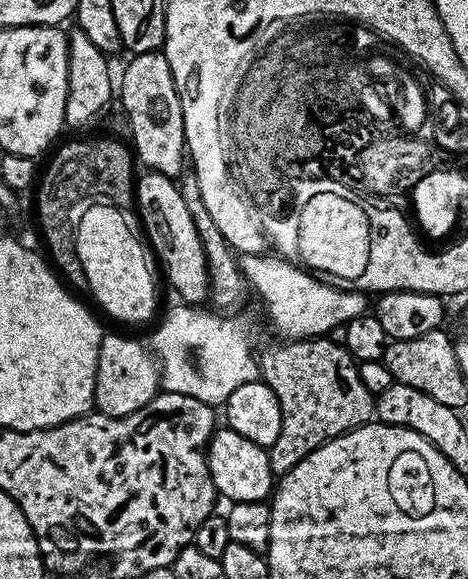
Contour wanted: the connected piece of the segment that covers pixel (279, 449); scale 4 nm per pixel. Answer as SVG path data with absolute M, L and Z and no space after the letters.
M306 338L300 341L281 341L281 346L272 346L263 355L259 355L260 378L278 396L278 408L282 408L282 432L278 432L278 440L267 447L268 459L273 475L283 476L297 466L303 458L314 453L319 446L325 446L343 434L366 426L374 418L374 396L362 384L360 367L348 349L332 338Z

